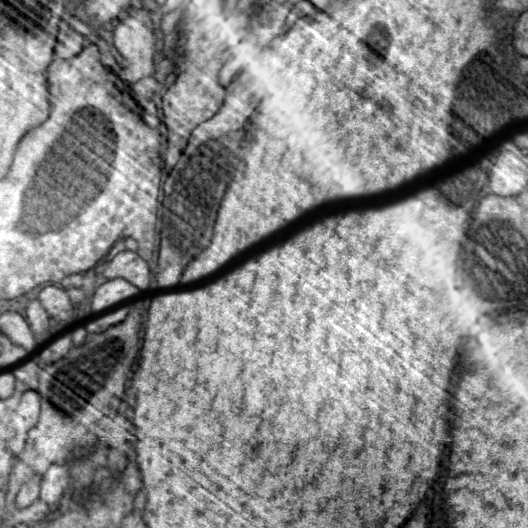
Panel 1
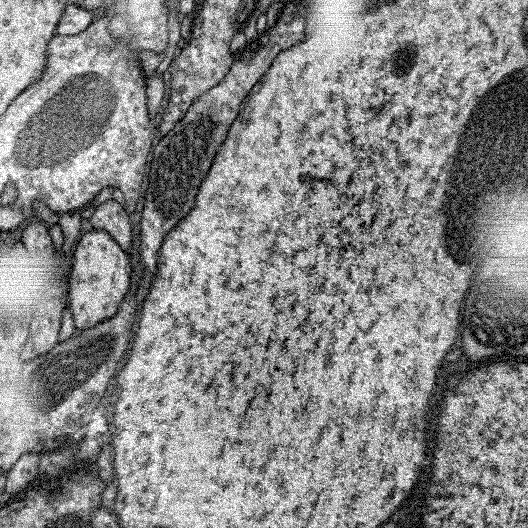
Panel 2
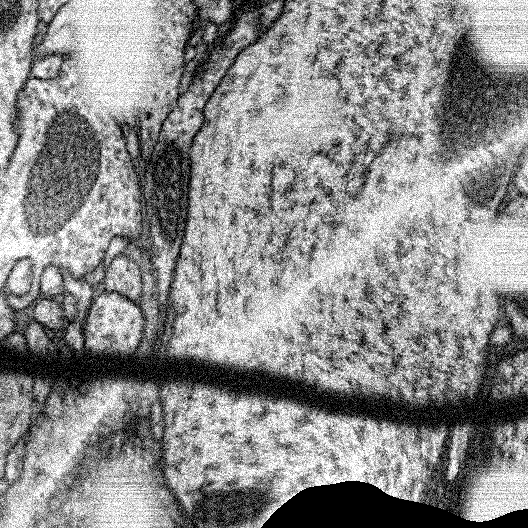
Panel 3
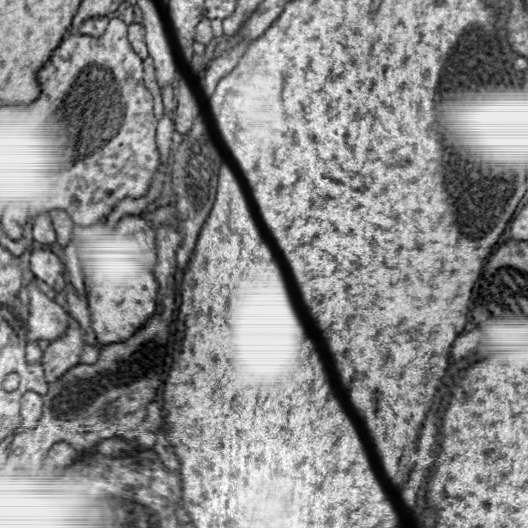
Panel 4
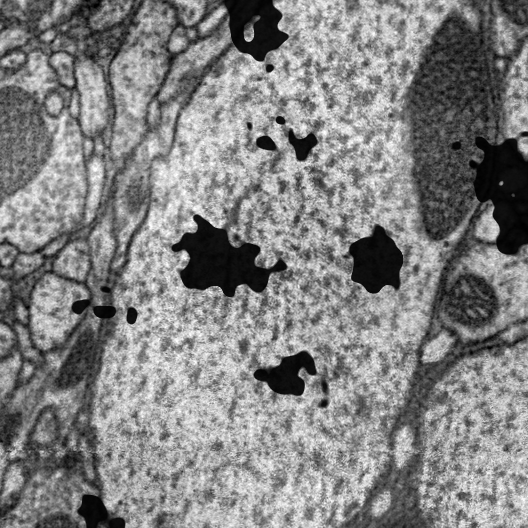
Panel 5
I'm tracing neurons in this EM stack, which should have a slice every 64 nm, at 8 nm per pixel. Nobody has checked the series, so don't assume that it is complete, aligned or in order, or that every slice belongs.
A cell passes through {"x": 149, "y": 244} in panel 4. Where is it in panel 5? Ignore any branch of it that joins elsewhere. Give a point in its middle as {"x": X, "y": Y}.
{"x": 74, "y": 262}

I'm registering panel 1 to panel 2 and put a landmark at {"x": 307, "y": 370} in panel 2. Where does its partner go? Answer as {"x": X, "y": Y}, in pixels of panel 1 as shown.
{"x": 323, "y": 360}

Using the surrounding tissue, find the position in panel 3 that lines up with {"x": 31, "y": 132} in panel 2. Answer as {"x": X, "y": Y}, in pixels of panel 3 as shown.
{"x": 36, "y": 195}

